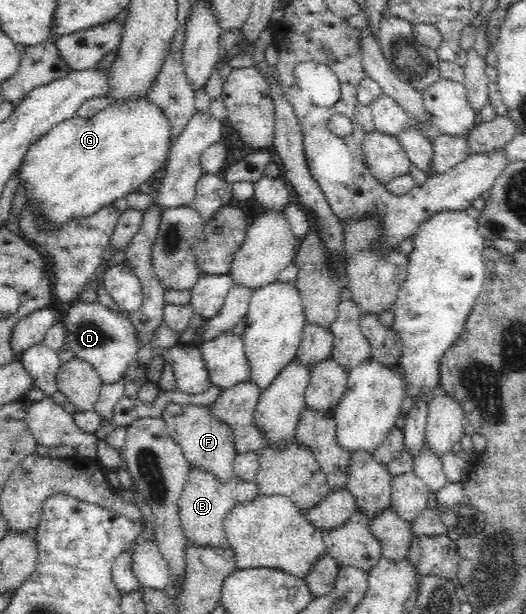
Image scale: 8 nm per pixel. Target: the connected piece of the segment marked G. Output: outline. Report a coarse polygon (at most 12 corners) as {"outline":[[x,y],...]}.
{"outline":[[146,97],[34,141],[21,187],[64,227],[166,167],[169,120]]}

